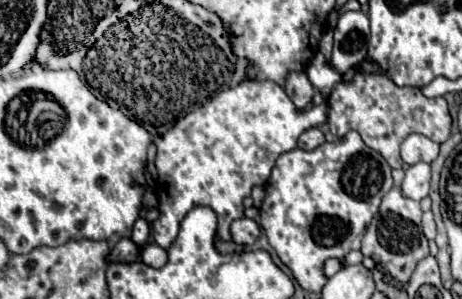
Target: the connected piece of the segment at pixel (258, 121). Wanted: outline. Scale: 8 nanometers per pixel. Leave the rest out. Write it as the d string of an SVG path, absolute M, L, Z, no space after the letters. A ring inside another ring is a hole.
M246 79L218 93L212 101L180 119L168 133L156 137L158 179L166 187L167 195L159 195L160 217L152 225L154 242L168 249L178 235L180 221L196 205L214 209L218 215L218 235L230 241L230 223L244 217L242 199L250 195L254 185L268 181L274 161L284 151L296 149L296 141L304 131L326 121L326 109L326 103L322 103L308 111L298 111L278 83ZM258 147L266 147L266 161L256 157Z

